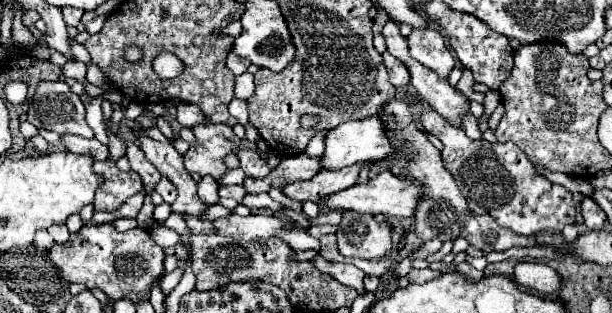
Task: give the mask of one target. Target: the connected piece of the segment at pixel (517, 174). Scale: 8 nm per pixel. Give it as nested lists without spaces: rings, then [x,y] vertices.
[[[427,109],[423,113],[421,125],[427,129],[427,133],[435,135],[443,143],[445,149],[441,157],[445,169],[453,175],[473,213],[487,213],[501,227],[507,227],[513,233],[525,237],[543,229],[561,231],[565,225],[575,223],[573,195],[565,187],[541,177],[527,155],[517,149],[517,145],[473,141],[461,129],[451,127],[433,109]]]

